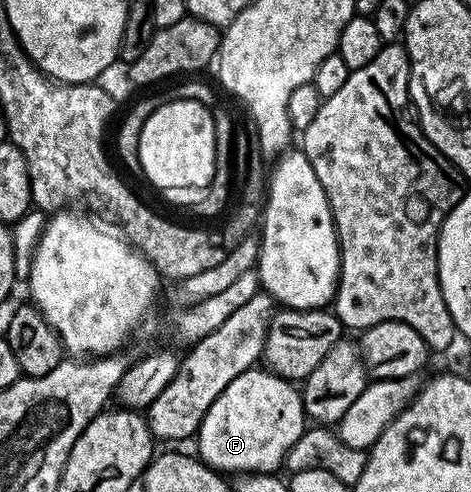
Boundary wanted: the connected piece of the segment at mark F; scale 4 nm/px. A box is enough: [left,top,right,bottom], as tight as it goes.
[196,368,308,476]

